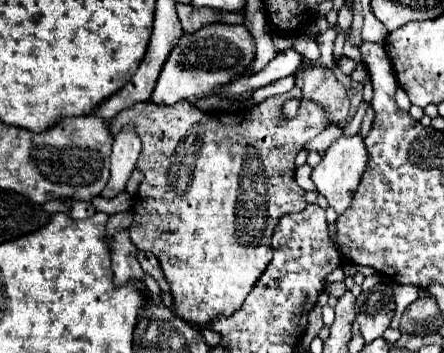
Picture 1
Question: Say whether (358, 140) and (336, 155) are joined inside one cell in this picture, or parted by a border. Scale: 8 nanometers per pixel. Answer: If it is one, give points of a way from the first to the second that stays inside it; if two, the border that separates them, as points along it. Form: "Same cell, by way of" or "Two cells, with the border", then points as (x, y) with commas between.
Same cell, by way of (345, 146)

